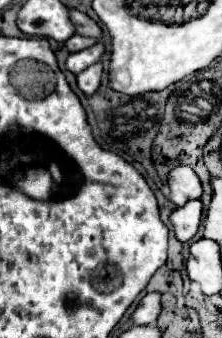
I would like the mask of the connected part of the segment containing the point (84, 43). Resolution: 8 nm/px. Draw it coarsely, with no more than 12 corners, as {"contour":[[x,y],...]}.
{"contour":[[75,34],[65,42],[69,52],[93,46],[97,38]]}

